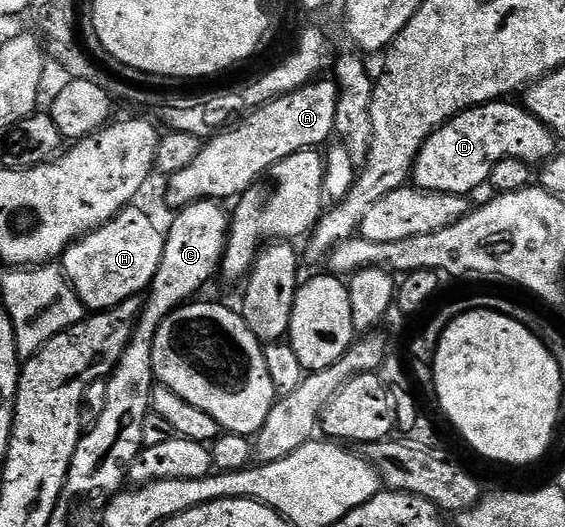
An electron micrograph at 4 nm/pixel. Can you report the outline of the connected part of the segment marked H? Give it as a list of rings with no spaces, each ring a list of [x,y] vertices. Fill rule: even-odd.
[[[138,207],[124,209],[105,225],[74,241],[60,258],[63,270],[86,310],[114,309],[127,299],[144,294],[159,271],[166,234]]]

